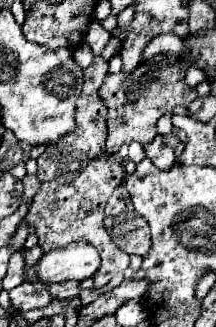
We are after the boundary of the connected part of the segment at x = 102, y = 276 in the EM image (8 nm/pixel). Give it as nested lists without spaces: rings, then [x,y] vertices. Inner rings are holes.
[[[96,57],[92,65],[84,69],[84,89],[76,101],[78,127],[60,143],[48,145],[38,157],[38,179],[42,187],[36,193],[30,211],[22,219],[28,227],[36,227],[38,245],[44,251],[60,249],[74,241],[92,243],[100,251],[102,259],[102,265],[92,277],[95,288],[106,285],[115,275],[124,272],[130,263],[130,257],[118,249],[102,223],[108,197],[112,195],[114,187],[124,181],[124,171],[120,171],[120,165],[106,153],[104,147],[108,107],[104,107],[104,99],[100,99],[98,89],[108,75],[108,63],[102,61],[102,57]]]

